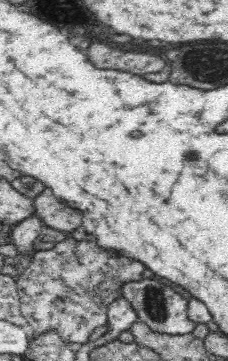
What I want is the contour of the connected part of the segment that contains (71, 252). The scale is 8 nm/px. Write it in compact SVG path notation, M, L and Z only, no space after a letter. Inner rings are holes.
M91 234L82 241L70 237L59 241L49 251L37 251L27 268L17 275L21 313L27 318L35 334L44 335L45 332L53 331L57 332L64 342L87 343L91 332L105 325L108 320L108 305L124 298L125 285L143 281L148 276L147 273L146 267L139 265L137 261L125 261L125 257L111 256L98 246L98 240Z

